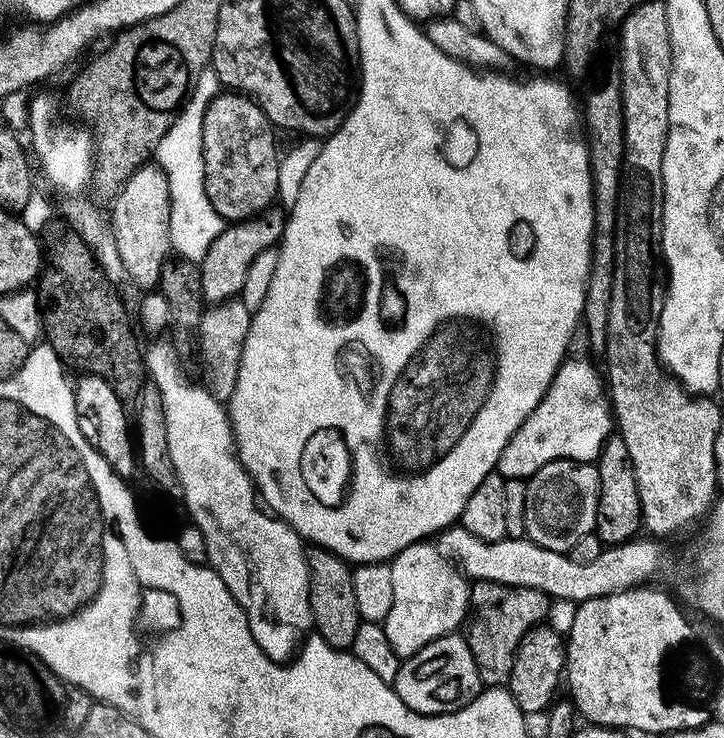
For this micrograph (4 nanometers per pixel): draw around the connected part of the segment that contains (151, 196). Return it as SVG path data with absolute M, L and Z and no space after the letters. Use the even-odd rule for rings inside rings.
M145 162L135 168L121 186L120 193L111 201L110 223L116 239L118 256L122 258L123 275L129 276L142 290L159 285L162 266L172 252L170 238L170 188L168 179L159 164Z

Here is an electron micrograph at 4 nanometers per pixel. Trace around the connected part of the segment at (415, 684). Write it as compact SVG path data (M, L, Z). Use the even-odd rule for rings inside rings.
M453 634L443 636L418 650L418 654L407 657L404 664L396 672L394 687L398 698L406 702L406 706L415 712L421 712L424 716L441 716L444 712L456 712L460 708L465 708L472 703L475 696L479 696L482 691L478 666L474 662L474 654L470 654L470 646L463 635Z

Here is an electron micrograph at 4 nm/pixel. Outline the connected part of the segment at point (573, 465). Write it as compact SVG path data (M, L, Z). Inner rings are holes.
M576 460L546 462L542 470L526 481L526 514L524 536L546 550L571 553L579 539L596 530L600 475L595 463L580 464Z

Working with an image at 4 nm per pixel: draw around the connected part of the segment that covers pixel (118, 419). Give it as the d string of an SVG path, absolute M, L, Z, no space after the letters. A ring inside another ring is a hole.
M100 375L81 376L83 377L80 381L75 381L72 394L78 426L90 442L90 446L94 446L94 450L98 450L102 458L106 458L113 472L125 478L132 478L132 475L138 472L138 456L134 451L133 437L130 435L130 416L124 412L122 402L118 400L110 381Z

